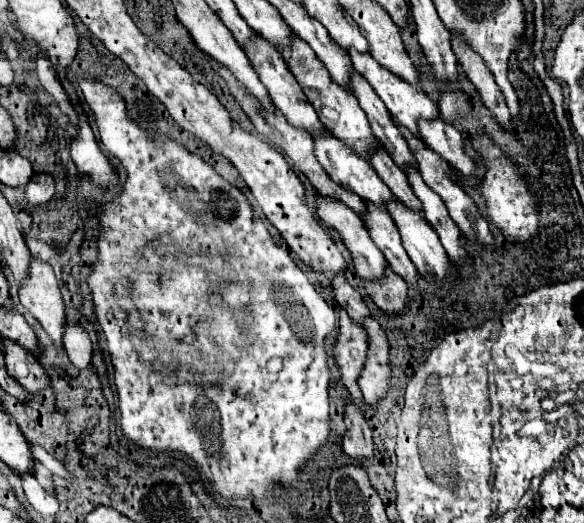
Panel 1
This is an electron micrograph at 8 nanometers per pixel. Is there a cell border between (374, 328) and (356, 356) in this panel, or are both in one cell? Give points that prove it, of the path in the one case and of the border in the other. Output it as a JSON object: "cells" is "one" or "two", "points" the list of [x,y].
{"cells":"two","points":[[365,327],[369,342],[368,359],[366,360],[364,371],[358,378],[358,384],[360,385],[365,402]]}

